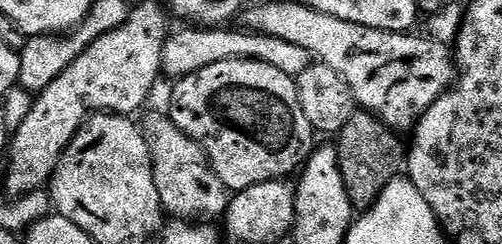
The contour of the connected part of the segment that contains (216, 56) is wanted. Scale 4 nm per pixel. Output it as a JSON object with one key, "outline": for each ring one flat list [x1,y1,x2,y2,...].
{"outline":[[190,28,191,30,181,30,170,33,169,39,165,41,163,48,163,64,161,69,164,77,169,80,185,78,189,74,199,72,203,68,207,68,211,64,219,64,223,60,235,60,236,58,250,58,256,62,263,64,271,64,271,68,279,68,279,72,287,72,287,76,293,79,298,78,308,66,314,65,315,59,313,55,307,52,307,48,299,48,295,44,291,44,287,40,279,40,275,36,267,36,266,34,254,34,244,28,231,30,233,28]]}

